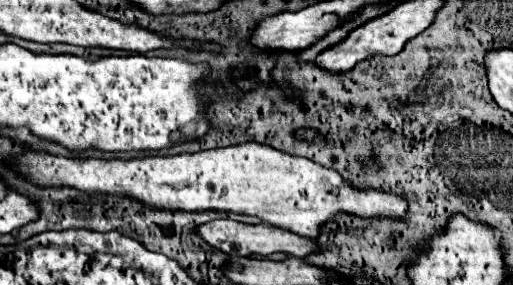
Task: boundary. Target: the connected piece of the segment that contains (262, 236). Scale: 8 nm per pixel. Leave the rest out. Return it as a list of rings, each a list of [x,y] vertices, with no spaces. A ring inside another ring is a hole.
[[[216,219],[204,225],[196,227],[196,233],[212,247],[220,249],[226,255],[240,255],[240,257],[248,257],[252,253],[256,255],[270,255],[276,251],[284,251],[290,253],[294,257],[304,257],[308,253],[312,253],[316,247],[312,245],[310,239],[294,235],[290,231],[266,225],[266,223],[258,223],[258,225],[248,225],[248,223],[240,223],[240,221],[232,221],[232,219]]]

